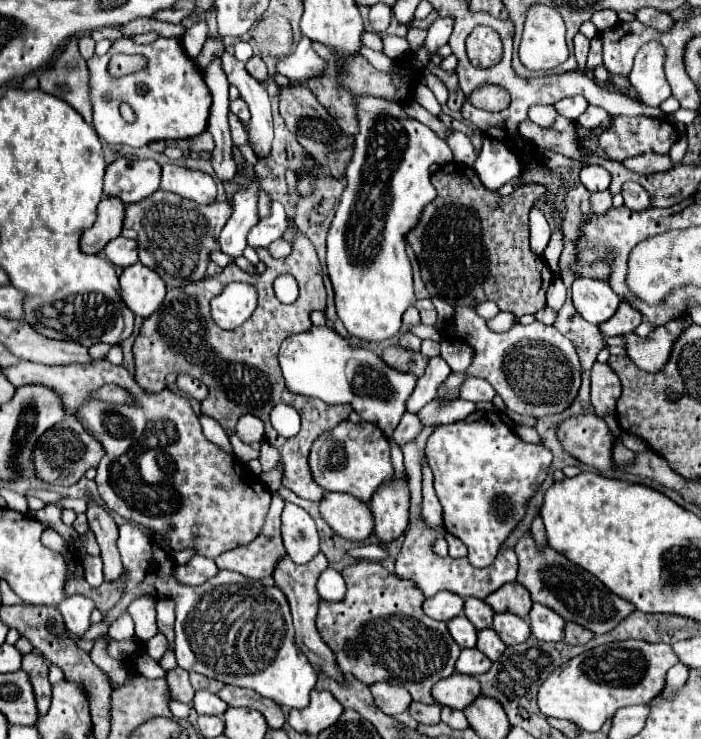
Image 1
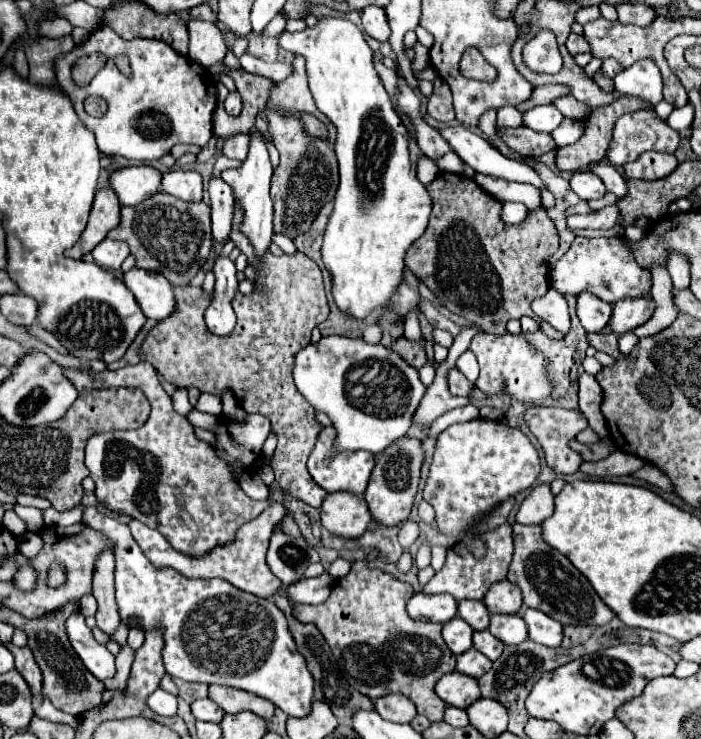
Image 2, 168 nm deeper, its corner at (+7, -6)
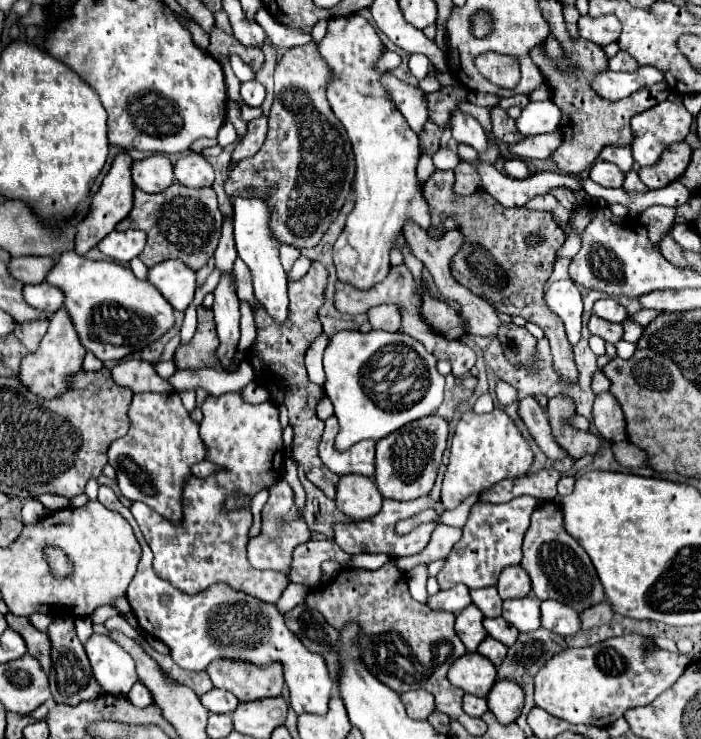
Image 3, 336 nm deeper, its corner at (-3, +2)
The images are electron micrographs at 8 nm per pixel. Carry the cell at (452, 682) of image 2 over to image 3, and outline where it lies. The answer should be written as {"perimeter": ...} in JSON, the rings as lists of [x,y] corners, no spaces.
{"perimeter":[[[467,652],[449,668],[449,682],[465,694],[485,698],[497,680],[497,668],[477,652]]]}

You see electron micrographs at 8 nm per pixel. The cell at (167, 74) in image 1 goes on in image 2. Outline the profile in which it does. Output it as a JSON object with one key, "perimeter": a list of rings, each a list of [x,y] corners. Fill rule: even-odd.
{"perimeter":[[[99,24],[89,34],[89,38],[85,42],[81,42],[79,46],[73,48],[73,52],[67,52],[65,56],[57,56],[57,62],[53,66],[55,66],[57,84],[73,100],[77,116],[95,134],[99,150],[103,154],[107,154],[107,156],[123,156],[123,158],[129,158],[129,160],[149,162],[149,160],[159,160],[161,156],[169,154],[169,150],[175,144],[195,144],[195,146],[203,148],[209,142],[209,138],[213,136],[213,112],[215,112],[215,106],[217,106],[217,88],[215,88],[213,74],[209,70],[205,70],[201,64],[193,62],[191,58],[177,54],[169,44],[165,44],[161,40],[155,40],[155,38],[135,38],[135,40],[125,42],[107,24]],[[91,52],[105,54],[107,56],[107,64],[93,78],[89,88],[79,88],[71,80],[71,66],[73,66],[73,62],[79,56],[85,56],[85,54],[91,54]],[[117,54],[127,54],[129,56],[129,60],[131,60],[131,76],[123,76],[119,72],[119,68],[115,66],[113,58]],[[87,96],[101,96],[107,102],[107,112],[101,118],[93,118],[93,116],[89,116],[83,110],[83,100]]]}

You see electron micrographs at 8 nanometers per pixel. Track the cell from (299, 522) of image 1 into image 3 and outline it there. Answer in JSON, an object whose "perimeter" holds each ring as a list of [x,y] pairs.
{"perimeter":[[[309,540],[295,546],[293,562],[289,568],[289,580],[305,586],[317,586],[321,580],[321,562],[335,560],[345,564],[351,556],[343,552],[335,542],[329,540]]]}

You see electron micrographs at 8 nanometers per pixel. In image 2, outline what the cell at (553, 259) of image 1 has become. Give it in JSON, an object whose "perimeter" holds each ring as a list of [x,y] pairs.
{"perimeter":[[[475,174],[473,180],[491,196],[497,200],[511,200],[511,202],[523,202],[527,208],[537,208],[541,204],[541,192],[531,184],[521,182],[509,182],[509,180],[497,180],[495,176]]]}

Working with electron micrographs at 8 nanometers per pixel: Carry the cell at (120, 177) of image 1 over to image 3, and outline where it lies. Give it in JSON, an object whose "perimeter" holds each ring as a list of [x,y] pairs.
{"perimeter":[[[165,154],[135,160],[131,166],[133,184],[143,192],[163,192],[173,184],[173,166]]]}

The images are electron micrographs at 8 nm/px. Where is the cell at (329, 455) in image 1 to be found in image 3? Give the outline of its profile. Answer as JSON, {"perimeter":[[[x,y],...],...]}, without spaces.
{"perimeter":[[[335,416],[325,420],[325,432],[319,444],[319,458],[321,462],[335,474],[361,474],[361,476],[373,476],[375,474],[375,442],[363,440],[355,444],[355,448],[349,448],[347,452],[337,452],[333,448],[333,440],[339,432],[339,424]]]}

